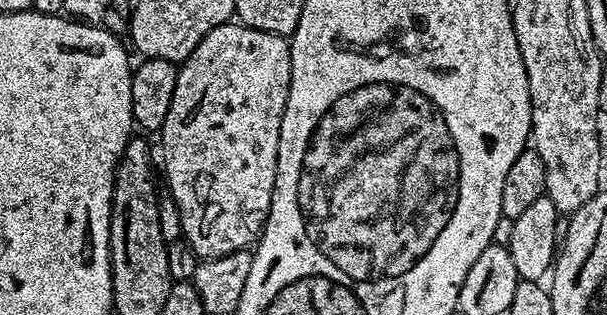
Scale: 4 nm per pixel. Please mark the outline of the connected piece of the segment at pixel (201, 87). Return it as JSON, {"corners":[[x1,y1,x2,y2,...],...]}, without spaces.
{"corners":[[227,23,208,31,204,39,181,62,176,91,172,91,172,107,168,107,168,119,164,119,160,130,162,136,162,165,166,168,166,181,170,184,168,195,176,203,180,211,182,237,196,250,199,258,213,259,235,253,241,249,250,249,262,235,266,225,266,216,272,203,272,191,278,174,278,148,280,147,280,123,288,103,290,76,292,75,292,59,290,58,289,40,268,31,256,31,241,23]]}

